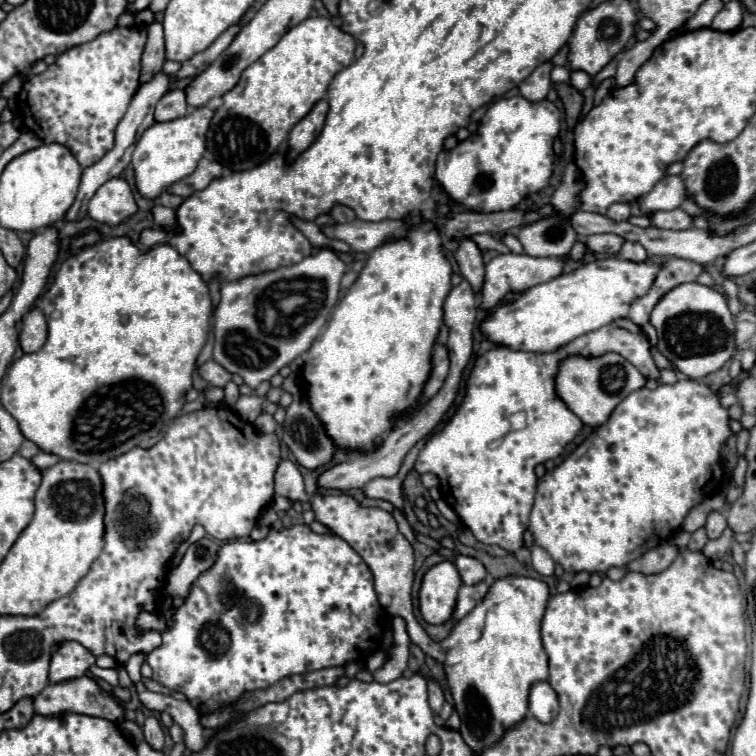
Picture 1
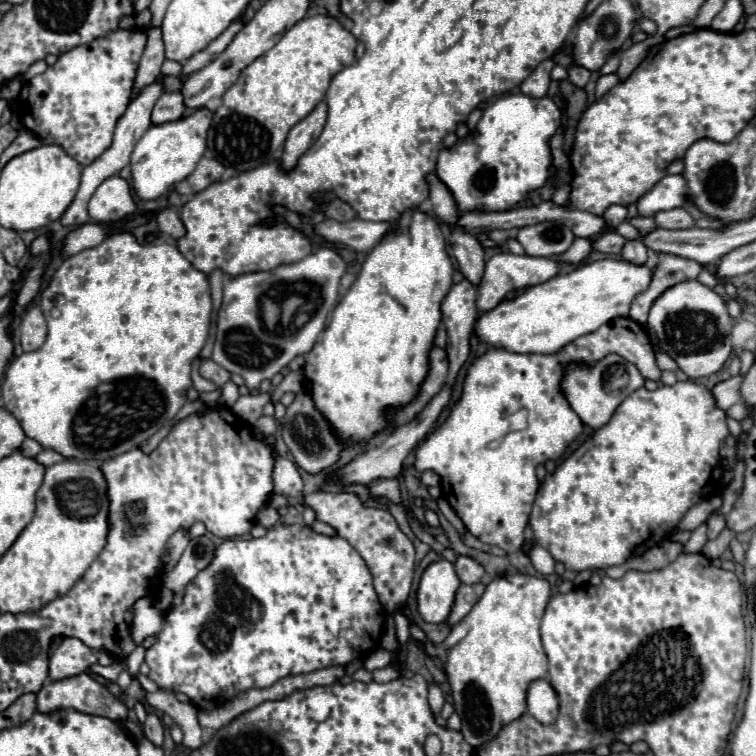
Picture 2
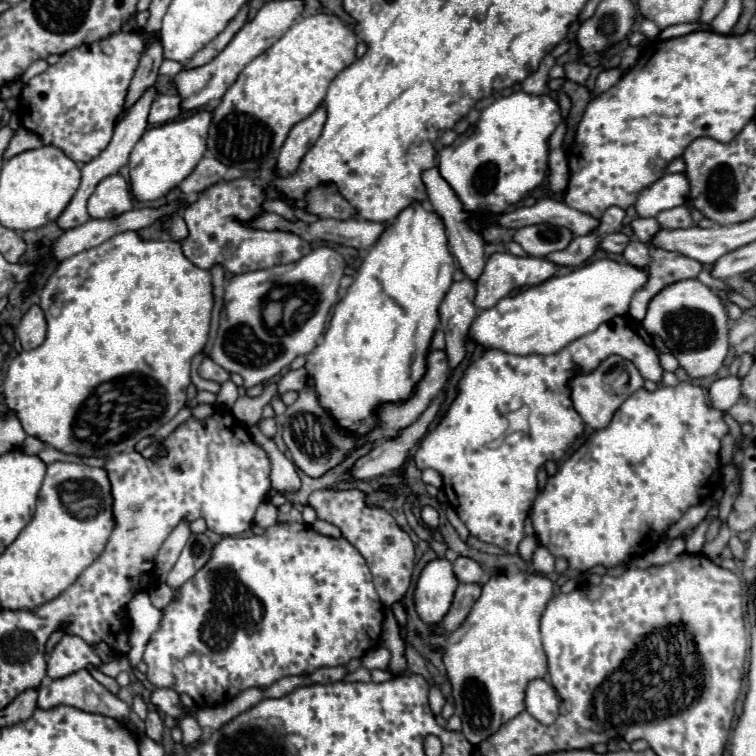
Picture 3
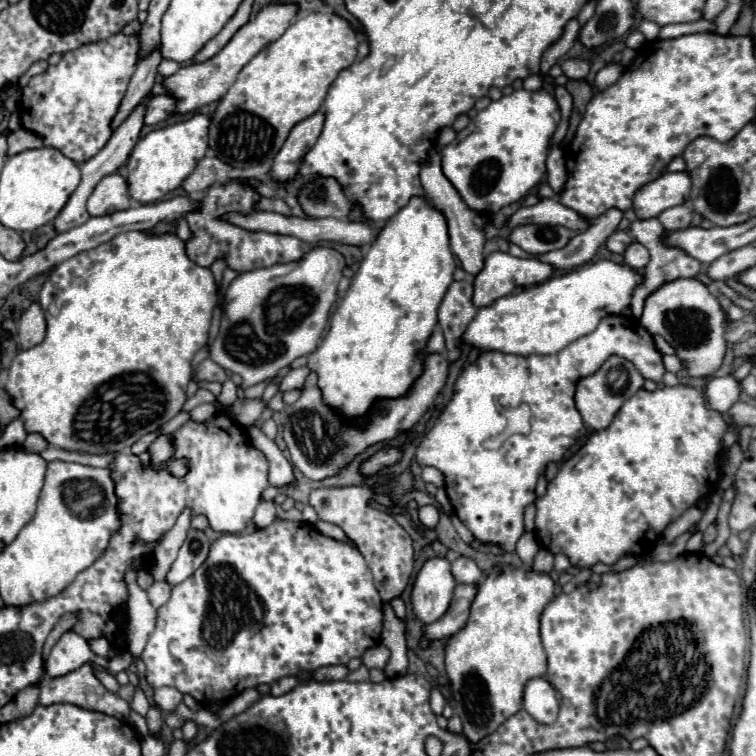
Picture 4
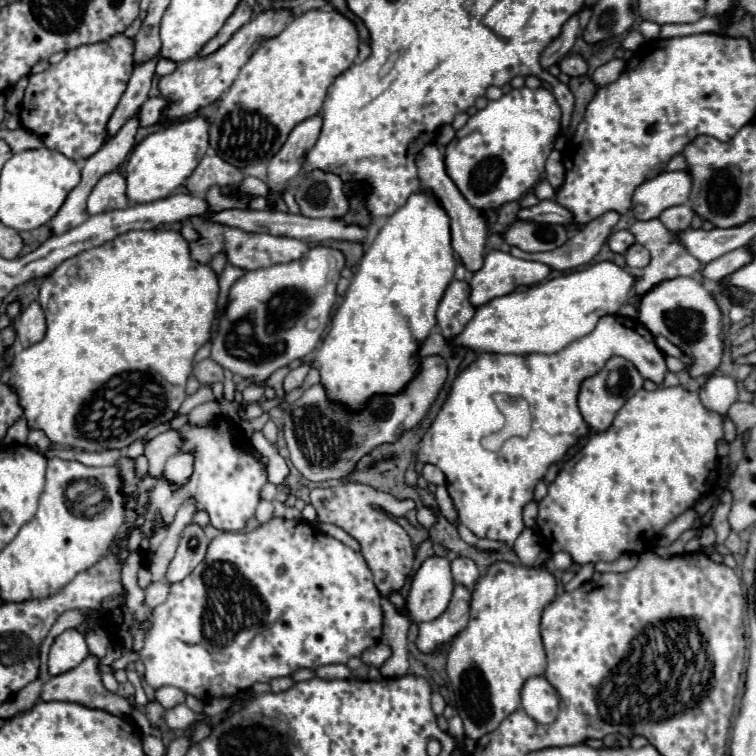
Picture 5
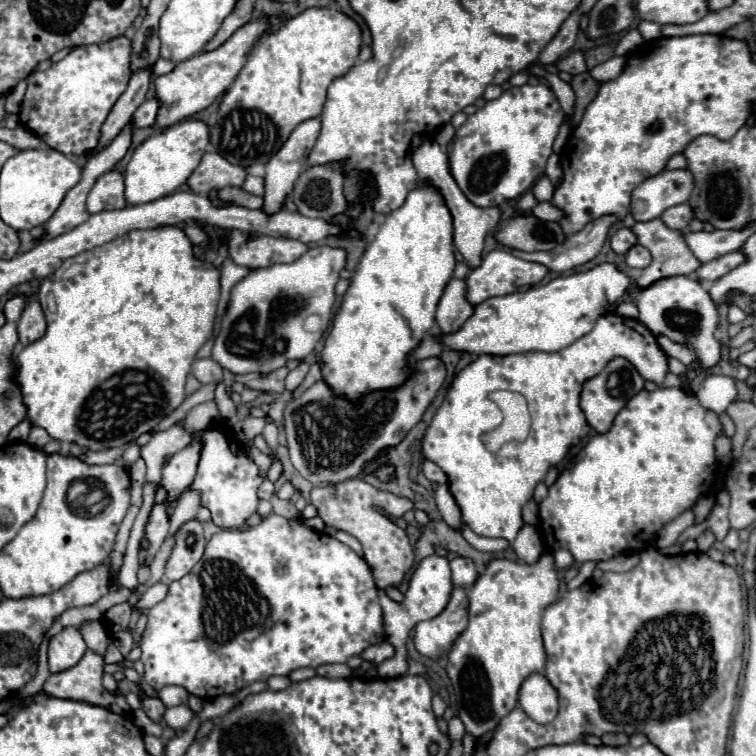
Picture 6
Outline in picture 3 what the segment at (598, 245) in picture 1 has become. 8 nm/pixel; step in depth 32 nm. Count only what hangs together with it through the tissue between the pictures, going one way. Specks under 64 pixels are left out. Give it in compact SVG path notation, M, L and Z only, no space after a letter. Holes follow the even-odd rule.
M614 232L614 234L608 234L608 236L602 240L600 248L604 248L606 252L622 254L622 252L624 252L624 248L626 248L626 244L628 244L630 240L632 240L632 238L630 238L630 236L626 236L626 234L622 234L622 232Z

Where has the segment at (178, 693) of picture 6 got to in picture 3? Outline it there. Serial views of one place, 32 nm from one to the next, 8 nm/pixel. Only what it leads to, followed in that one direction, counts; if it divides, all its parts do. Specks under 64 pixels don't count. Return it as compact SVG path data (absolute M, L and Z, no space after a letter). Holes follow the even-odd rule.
M157 688L152 692L150 702L168 716L174 716L174 706L180 704L180 694L172 688Z

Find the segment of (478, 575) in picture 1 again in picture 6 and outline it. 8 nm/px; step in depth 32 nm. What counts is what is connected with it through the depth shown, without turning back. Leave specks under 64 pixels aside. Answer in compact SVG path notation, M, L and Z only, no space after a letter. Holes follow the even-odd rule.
M456 556L450 560L450 568L452 568L452 584L460 586L460 588L470 588L476 582L476 568L474 562L470 558L462 558Z

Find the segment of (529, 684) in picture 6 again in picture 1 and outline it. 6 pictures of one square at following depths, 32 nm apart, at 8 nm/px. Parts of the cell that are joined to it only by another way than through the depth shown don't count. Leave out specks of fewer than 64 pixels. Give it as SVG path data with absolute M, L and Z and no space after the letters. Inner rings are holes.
M546 680L532 684L528 696L528 710L536 720L544 724L552 722L558 716L558 696Z

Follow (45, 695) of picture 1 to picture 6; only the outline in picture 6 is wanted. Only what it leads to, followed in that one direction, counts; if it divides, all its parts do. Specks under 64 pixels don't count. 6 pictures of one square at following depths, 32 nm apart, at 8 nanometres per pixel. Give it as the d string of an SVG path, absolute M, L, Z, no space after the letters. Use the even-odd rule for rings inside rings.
M86 650L82 660L58 674L50 674L50 678L44 682L44 692L48 696L56 698L70 698L70 700L84 700L96 706L110 708L112 712L126 712L130 710L124 696L104 694L102 686L102 674L104 674L104 656Z

